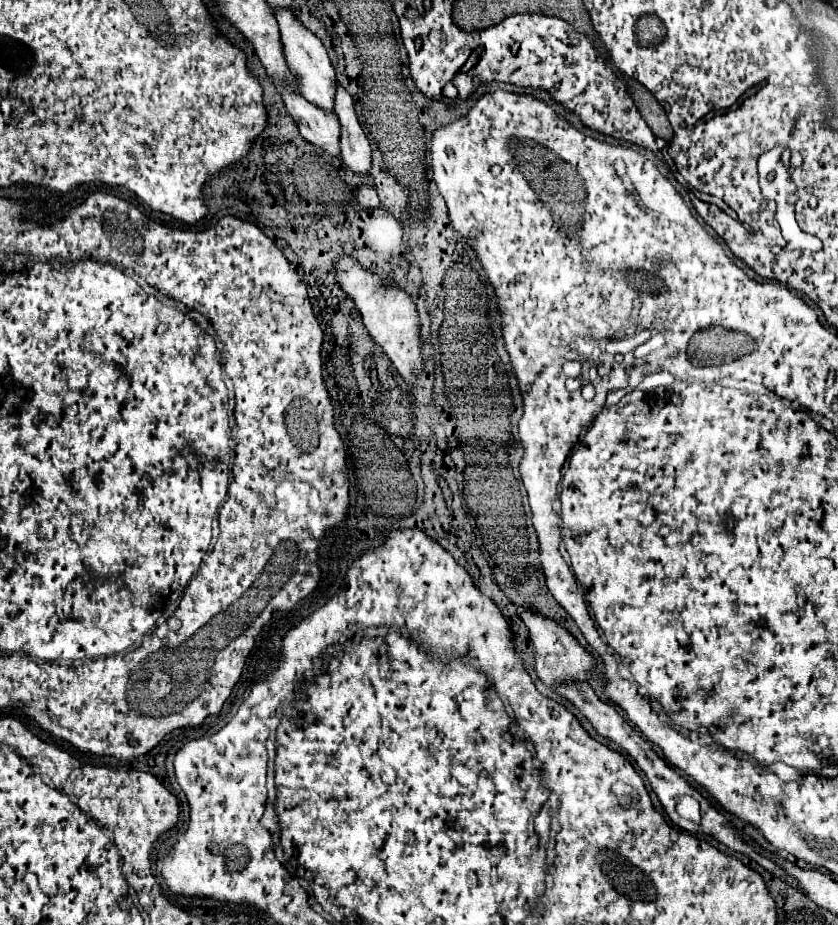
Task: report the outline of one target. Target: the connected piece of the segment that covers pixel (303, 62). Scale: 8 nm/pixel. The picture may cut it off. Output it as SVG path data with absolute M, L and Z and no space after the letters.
M275 11L279 29L281 29L281 41L283 41L283 51L287 57L287 63L291 67L291 71L297 75L303 97L307 101L311 101L313 105L321 107L323 111L335 111L333 109L333 95L335 95L335 69L329 61L329 55L321 43L321 39L317 39L295 15L289 15L289 11Z

